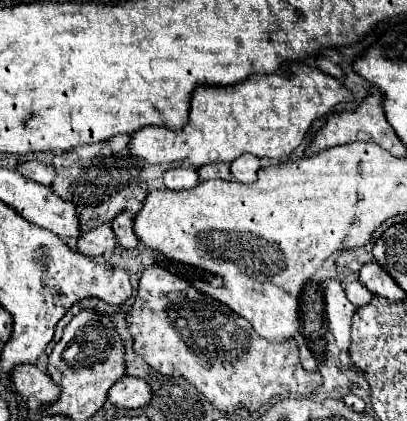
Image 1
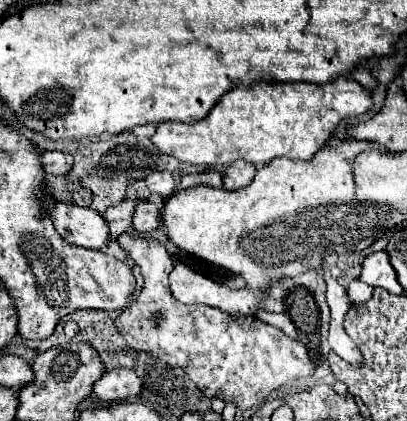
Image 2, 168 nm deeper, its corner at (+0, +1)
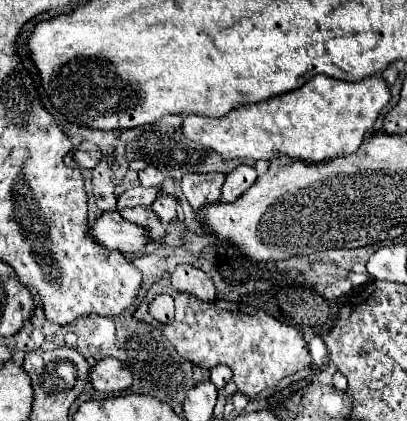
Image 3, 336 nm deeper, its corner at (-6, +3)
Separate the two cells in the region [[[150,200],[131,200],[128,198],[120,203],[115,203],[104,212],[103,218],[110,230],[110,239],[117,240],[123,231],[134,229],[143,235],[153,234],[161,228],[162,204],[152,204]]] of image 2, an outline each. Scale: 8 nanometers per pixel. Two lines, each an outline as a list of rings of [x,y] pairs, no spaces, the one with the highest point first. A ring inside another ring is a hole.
[[[128,198],[120,203],[115,203],[104,212],[103,218],[108,224],[110,230],[110,239],[117,240],[123,231],[130,231],[132,229],[133,217],[136,205],[141,200],[131,200]]]
[[[152,199],[142,200],[136,205],[133,217],[132,229],[143,235],[153,234],[156,229],[161,228],[162,204],[152,204]]]

